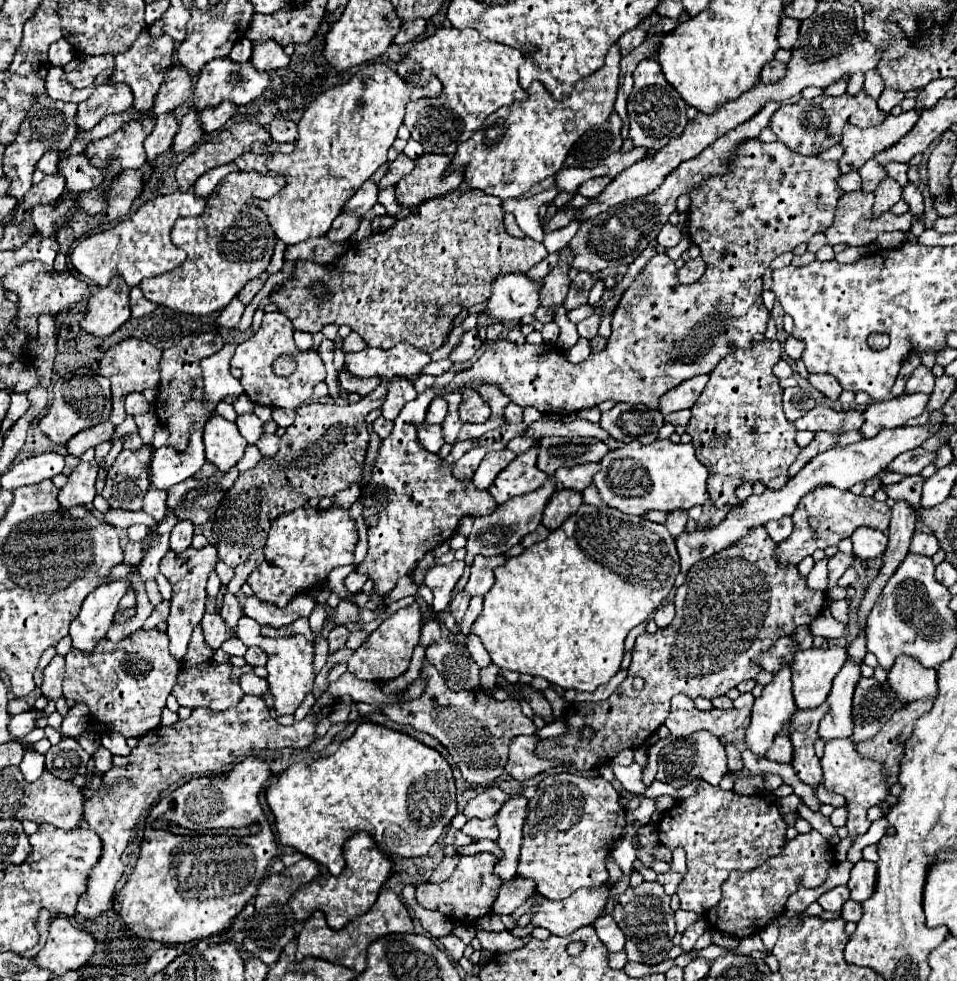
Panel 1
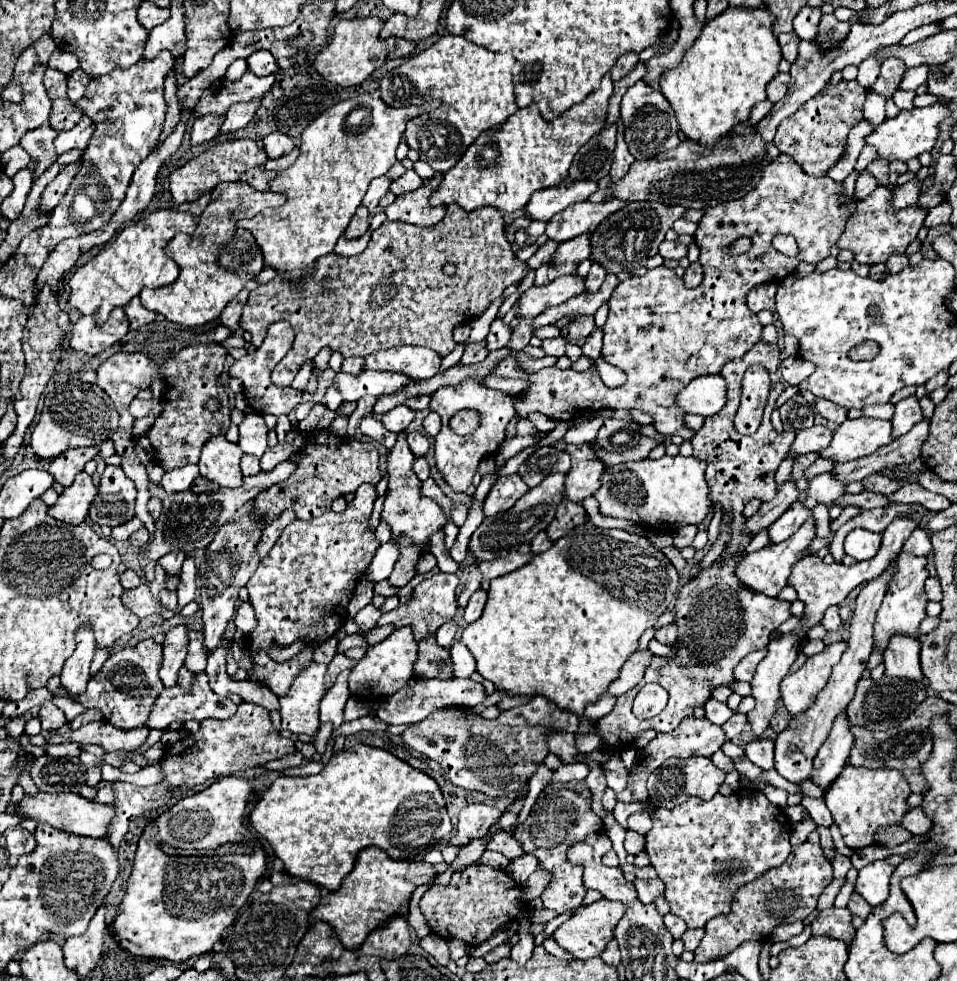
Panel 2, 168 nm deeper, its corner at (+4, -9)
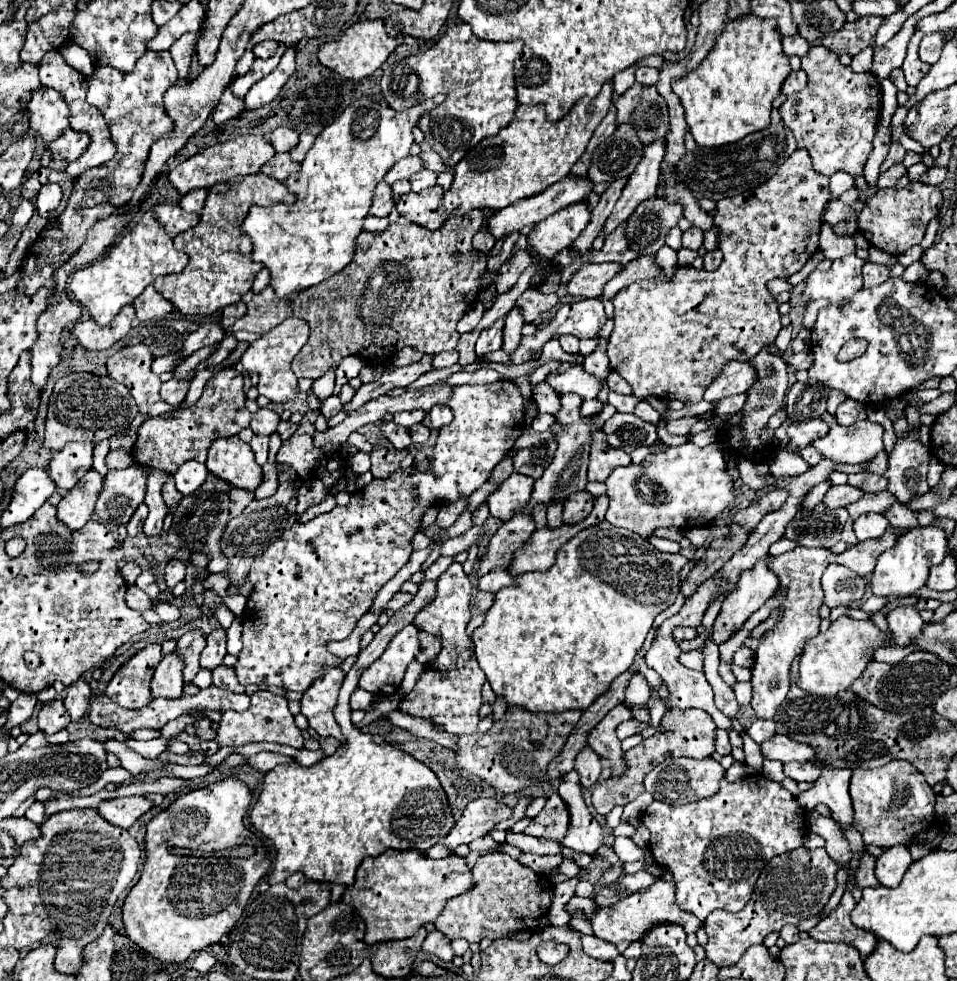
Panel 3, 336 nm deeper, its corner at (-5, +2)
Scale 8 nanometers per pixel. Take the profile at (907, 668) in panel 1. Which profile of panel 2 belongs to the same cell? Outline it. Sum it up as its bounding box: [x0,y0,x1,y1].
[885,634,921,680]

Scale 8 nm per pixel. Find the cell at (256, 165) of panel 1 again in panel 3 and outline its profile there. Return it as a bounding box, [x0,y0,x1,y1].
[260,153,300,181]

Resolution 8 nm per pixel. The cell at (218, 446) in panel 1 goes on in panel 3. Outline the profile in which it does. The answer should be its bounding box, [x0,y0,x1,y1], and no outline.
[206,437,262,491]

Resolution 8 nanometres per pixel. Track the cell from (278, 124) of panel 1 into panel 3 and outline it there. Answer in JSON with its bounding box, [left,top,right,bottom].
[270,127,298,151]

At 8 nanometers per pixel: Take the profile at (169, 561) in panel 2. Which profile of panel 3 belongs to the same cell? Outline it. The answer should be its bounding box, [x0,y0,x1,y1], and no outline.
[166,559,186,589]

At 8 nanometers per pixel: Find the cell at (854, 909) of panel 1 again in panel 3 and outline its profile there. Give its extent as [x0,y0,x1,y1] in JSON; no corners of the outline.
[856,851,880,889]

